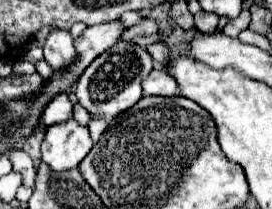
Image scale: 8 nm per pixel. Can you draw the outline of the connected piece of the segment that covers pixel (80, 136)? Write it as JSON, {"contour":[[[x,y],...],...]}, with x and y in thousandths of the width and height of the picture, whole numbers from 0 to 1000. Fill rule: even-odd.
{"contour":[[[261,565],[173,612],[165,670],[151,689],[151,746],[188,813],[232,823],[290,804],[335,708],[342,670],[327,651],[327,622]]]}

